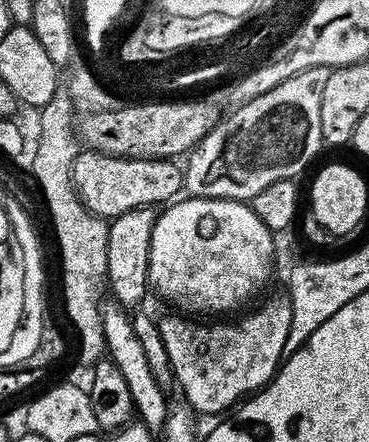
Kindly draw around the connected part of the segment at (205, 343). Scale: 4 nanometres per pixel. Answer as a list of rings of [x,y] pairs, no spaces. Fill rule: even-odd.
[[[288,295],[273,296],[262,308],[230,324],[196,324],[193,321],[196,319],[177,315],[162,315],[159,323],[163,346],[167,346],[172,379],[181,386],[185,394],[184,403],[194,413],[228,413],[238,402],[260,392],[277,375],[283,360],[287,330],[291,330],[291,302]]]

